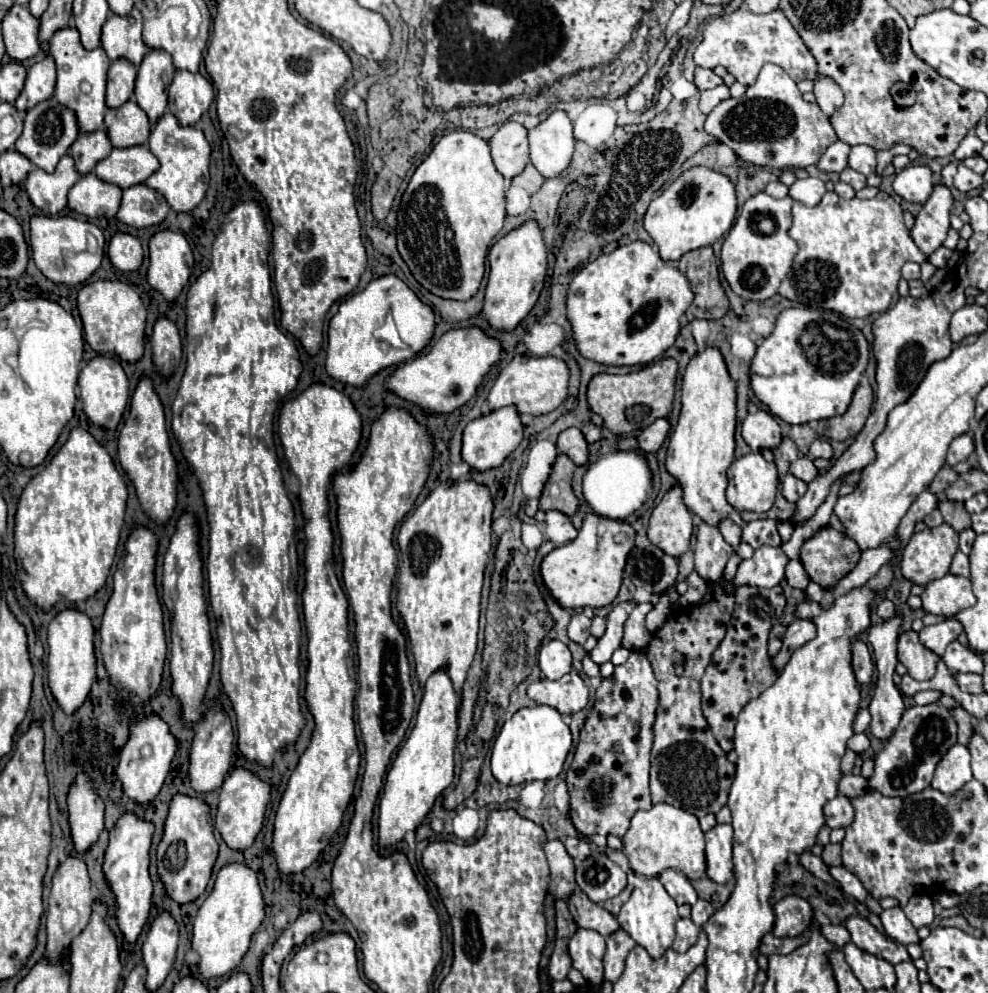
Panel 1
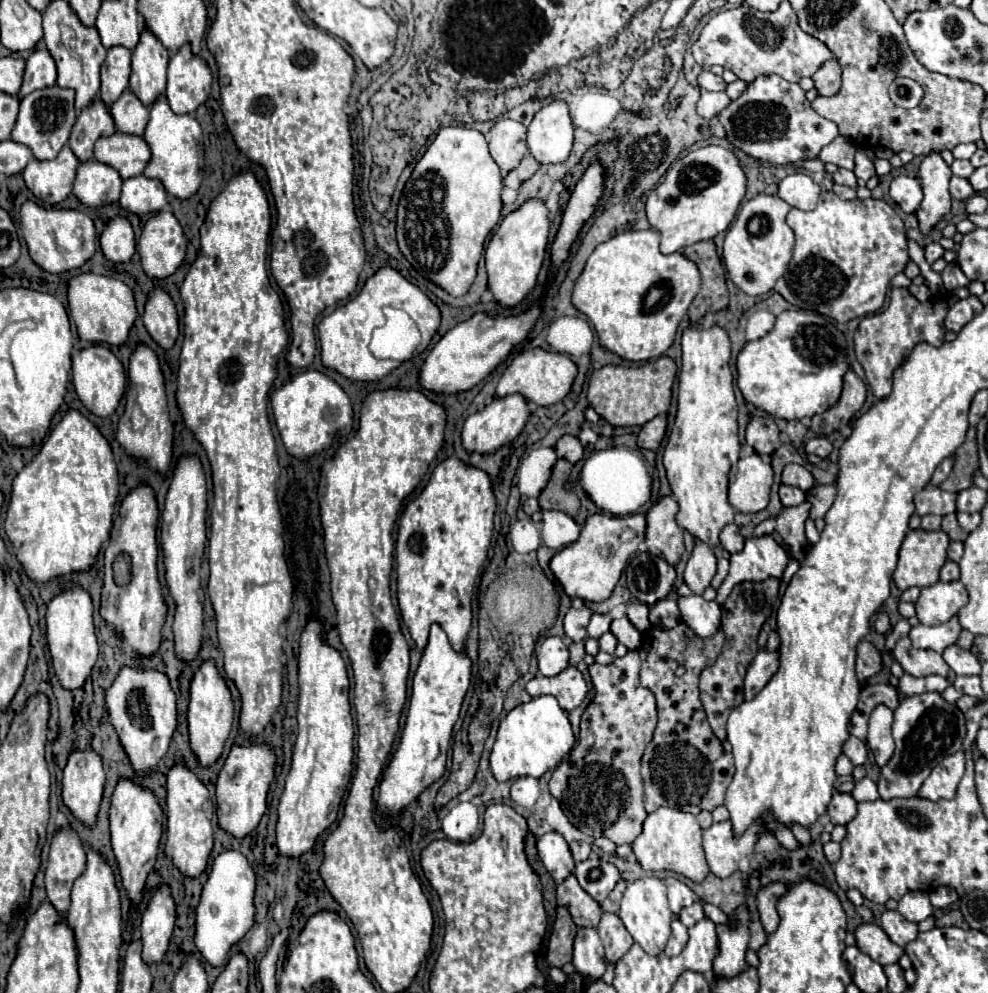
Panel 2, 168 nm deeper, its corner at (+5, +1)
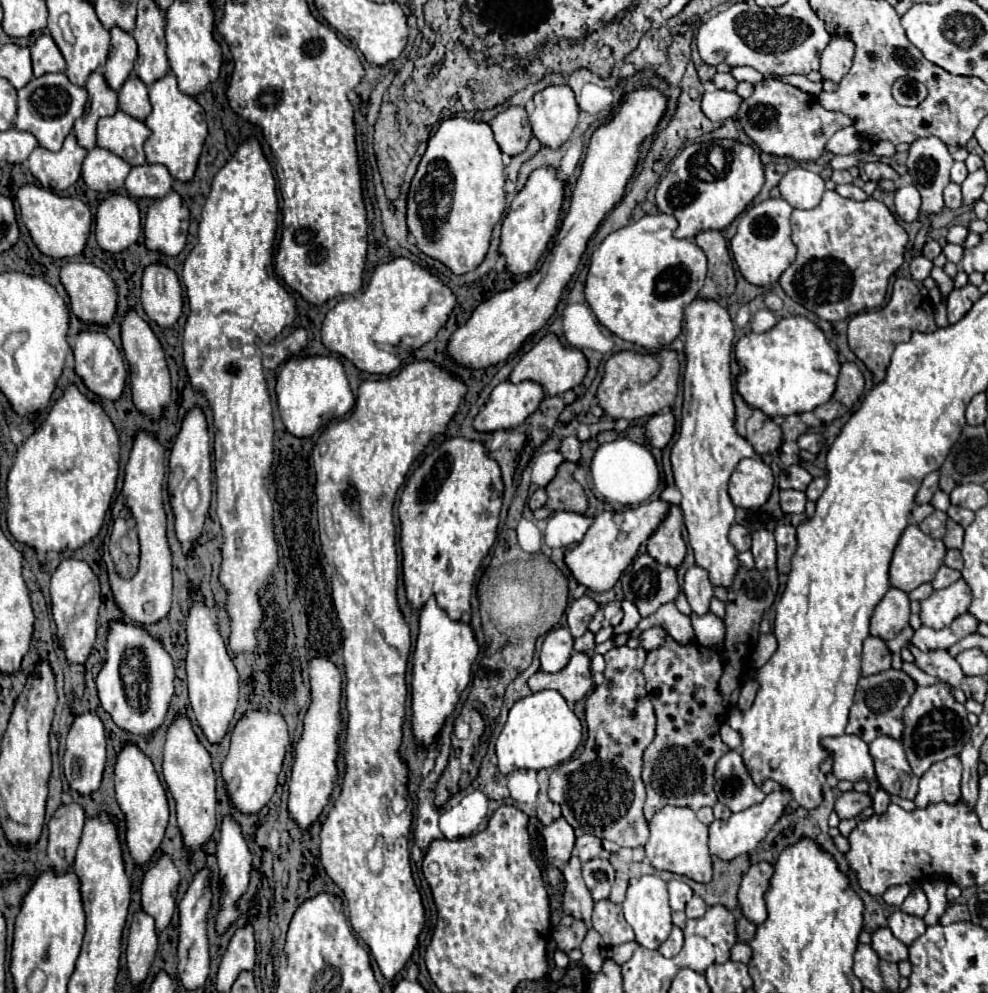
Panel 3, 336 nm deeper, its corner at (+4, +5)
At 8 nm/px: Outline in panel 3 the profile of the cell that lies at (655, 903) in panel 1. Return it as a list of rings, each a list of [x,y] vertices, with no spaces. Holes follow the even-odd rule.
[[[642,876],[642,878],[636,878],[636,880],[630,880],[630,886],[628,886],[628,894],[626,894],[626,900],[622,904],[624,908],[624,916],[626,916],[626,922],[632,926],[634,934],[636,934],[636,942],[644,948],[658,948],[668,936],[670,936],[670,930],[672,930],[672,910],[670,910],[670,904],[668,904],[668,890],[666,890],[666,882],[658,876]]]

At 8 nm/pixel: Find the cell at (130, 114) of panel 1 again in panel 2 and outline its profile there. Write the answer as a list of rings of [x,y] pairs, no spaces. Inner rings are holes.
[[[125,90],[119,96],[119,100],[113,102],[109,106],[109,112],[117,126],[117,132],[131,134],[131,136],[143,136],[143,130],[149,122],[149,110],[137,100],[137,96],[131,90]]]

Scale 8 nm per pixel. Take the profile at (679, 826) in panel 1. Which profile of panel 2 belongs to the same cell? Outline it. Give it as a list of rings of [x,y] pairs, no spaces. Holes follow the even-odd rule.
[[[659,808],[651,812],[643,822],[643,832],[635,838],[631,848],[643,870],[673,870],[695,882],[701,882],[709,874],[701,846],[701,826],[697,824],[697,818],[693,814],[675,808]]]

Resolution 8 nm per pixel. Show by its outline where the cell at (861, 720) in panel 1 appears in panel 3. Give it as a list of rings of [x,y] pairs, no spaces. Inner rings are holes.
[[[888,668],[872,676],[862,676],[858,680],[854,704],[850,708],[850,722],[846,726],[846,734],[862,736],[866,744],[874,742],[878,736],[890,736],[894,740],[900,740],[904,730],[904,708],[908,706],[914,690],[916,682],[904,670]]]

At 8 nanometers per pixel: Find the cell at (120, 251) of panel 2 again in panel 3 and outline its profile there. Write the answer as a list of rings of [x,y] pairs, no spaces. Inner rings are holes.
[[[112,194],[96,208],[96,240],[106,252],[122,252],[140,236],[140,208],[134,198]]]

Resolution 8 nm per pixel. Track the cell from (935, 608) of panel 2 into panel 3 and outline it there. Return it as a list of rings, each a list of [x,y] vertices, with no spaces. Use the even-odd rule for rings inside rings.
[[[960,578],[948,588],[934,590],[930,598],[926,598],[920,606],[920,618],[922,624],[934,630],[946,628],[952,624],[954,618],[962,616],[968,612],[968,606],[972,602],[972,594],[968,584]]]

